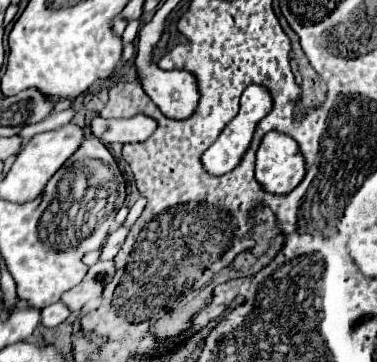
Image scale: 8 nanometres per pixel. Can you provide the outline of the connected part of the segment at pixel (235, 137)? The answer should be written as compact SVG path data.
M249 86L244 90L240 98L239 114L224 128L217 140L201 157L201 162L209 174L213 174L213 176L227 174L241 162L241 158L245 156L245 152L251 144L251 138L253 138L253 132L259 124L259 118L265 118L271 112L271 108L273 108L273 98L265 86L261 86L261 88Z

